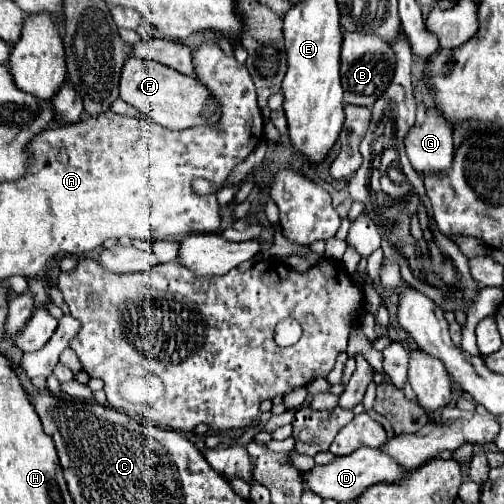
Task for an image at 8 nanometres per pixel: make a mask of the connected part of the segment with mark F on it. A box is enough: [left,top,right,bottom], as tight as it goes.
[120,57,220,127]

